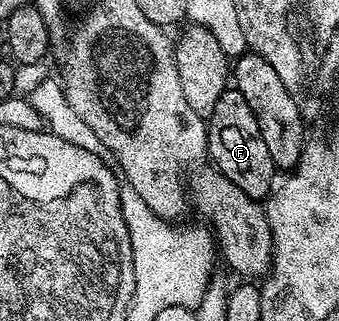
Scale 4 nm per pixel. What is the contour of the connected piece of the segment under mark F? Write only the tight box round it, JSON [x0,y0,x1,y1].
[207,90,277,200]

